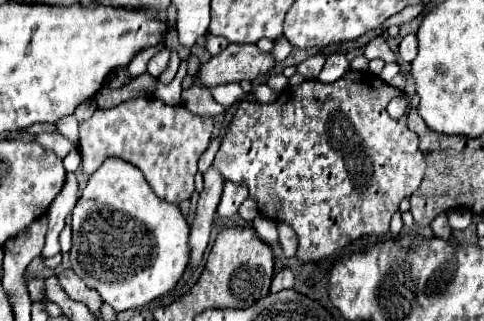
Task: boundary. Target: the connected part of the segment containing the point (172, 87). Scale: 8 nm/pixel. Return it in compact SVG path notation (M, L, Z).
M182 60L179 66L179 70L177 72L174 80L165 85L160 81L157 84L157 88L155 91L155 97L159 97L162 101L169 105L176 105L181 102L181 92L182 92L182 81L186 75L187 71L187 61Z

